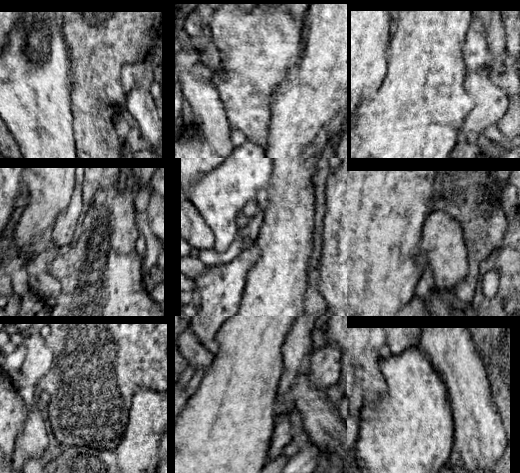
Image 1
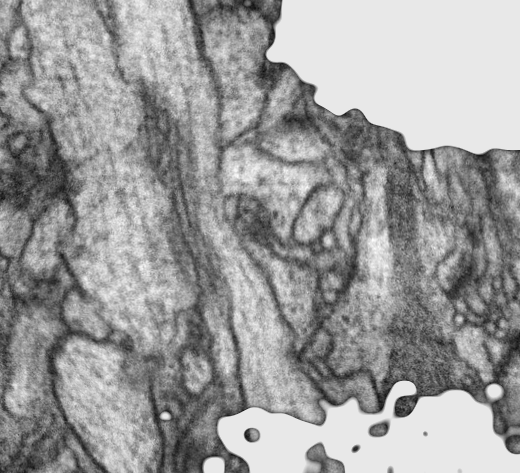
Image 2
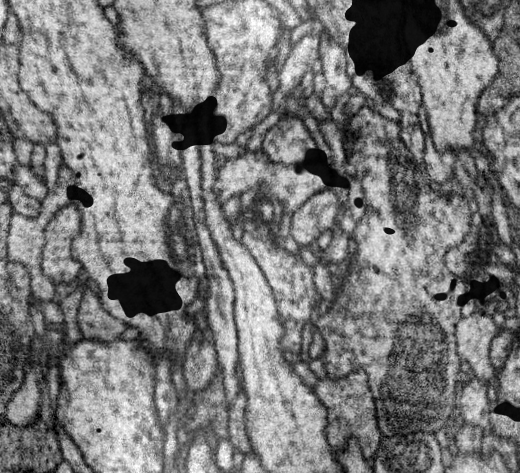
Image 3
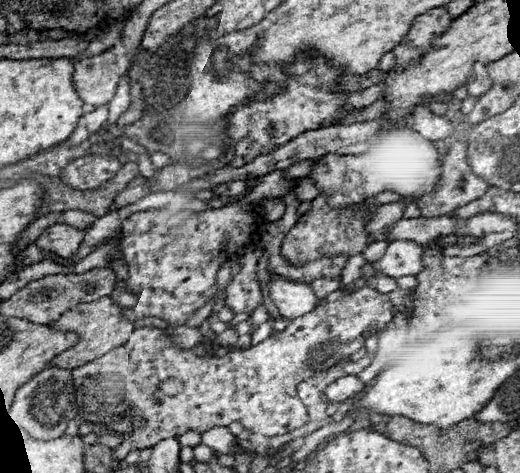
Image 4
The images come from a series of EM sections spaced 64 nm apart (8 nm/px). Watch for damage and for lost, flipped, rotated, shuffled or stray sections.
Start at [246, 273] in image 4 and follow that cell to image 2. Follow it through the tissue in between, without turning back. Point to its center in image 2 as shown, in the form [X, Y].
[318, 212]

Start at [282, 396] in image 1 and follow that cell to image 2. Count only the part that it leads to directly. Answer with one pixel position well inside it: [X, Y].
[221, 350]

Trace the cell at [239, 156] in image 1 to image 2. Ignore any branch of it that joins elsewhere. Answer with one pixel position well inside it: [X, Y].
[282, 187]

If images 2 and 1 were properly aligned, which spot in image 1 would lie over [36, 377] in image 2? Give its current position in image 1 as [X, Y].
[466, 409]

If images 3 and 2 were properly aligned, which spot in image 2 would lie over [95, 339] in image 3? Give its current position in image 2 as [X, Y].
[83, 336]

